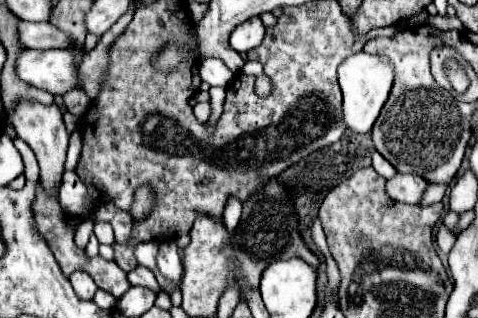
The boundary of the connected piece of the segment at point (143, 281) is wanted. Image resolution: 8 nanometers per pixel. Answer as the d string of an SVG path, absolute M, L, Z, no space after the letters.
M138 266L132 272L128 272L128 282L132 286L146 286L146 288L152 288L154 292L160 292L160 286L156 282L154 272L148 270L148 268L144 268L144 266Z

